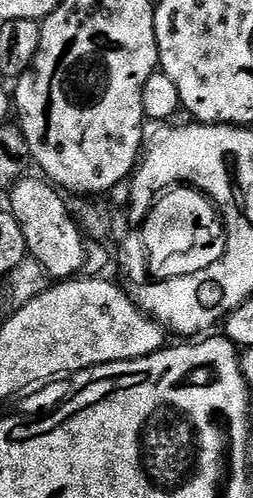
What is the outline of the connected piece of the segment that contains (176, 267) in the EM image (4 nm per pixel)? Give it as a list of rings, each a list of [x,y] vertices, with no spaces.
[[[179,178],[174,184],[164,184],[150,196],[150,208],[142,219],[142,248],[148,250],[150,279],[167,283],[185,275],[198,275],[208,266],[224,258],[228,250],[229,233],[221,203],[199,184]]]

